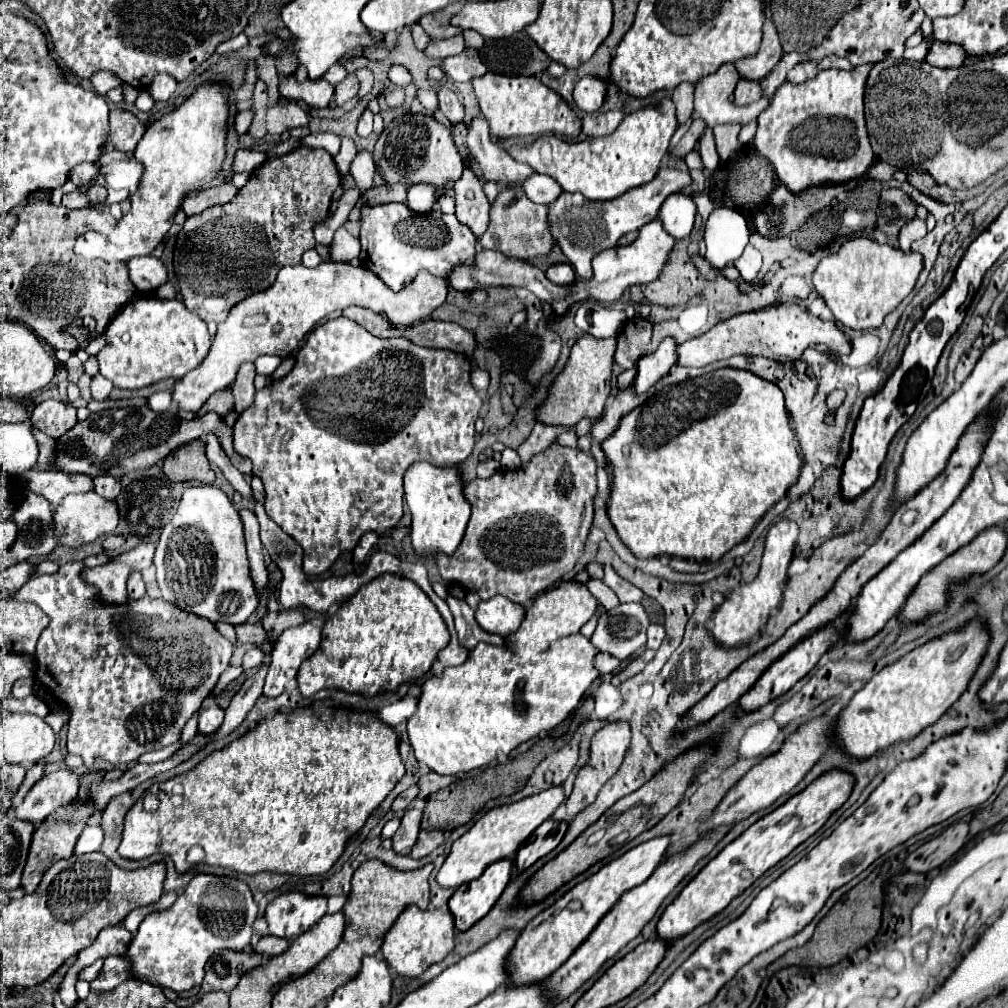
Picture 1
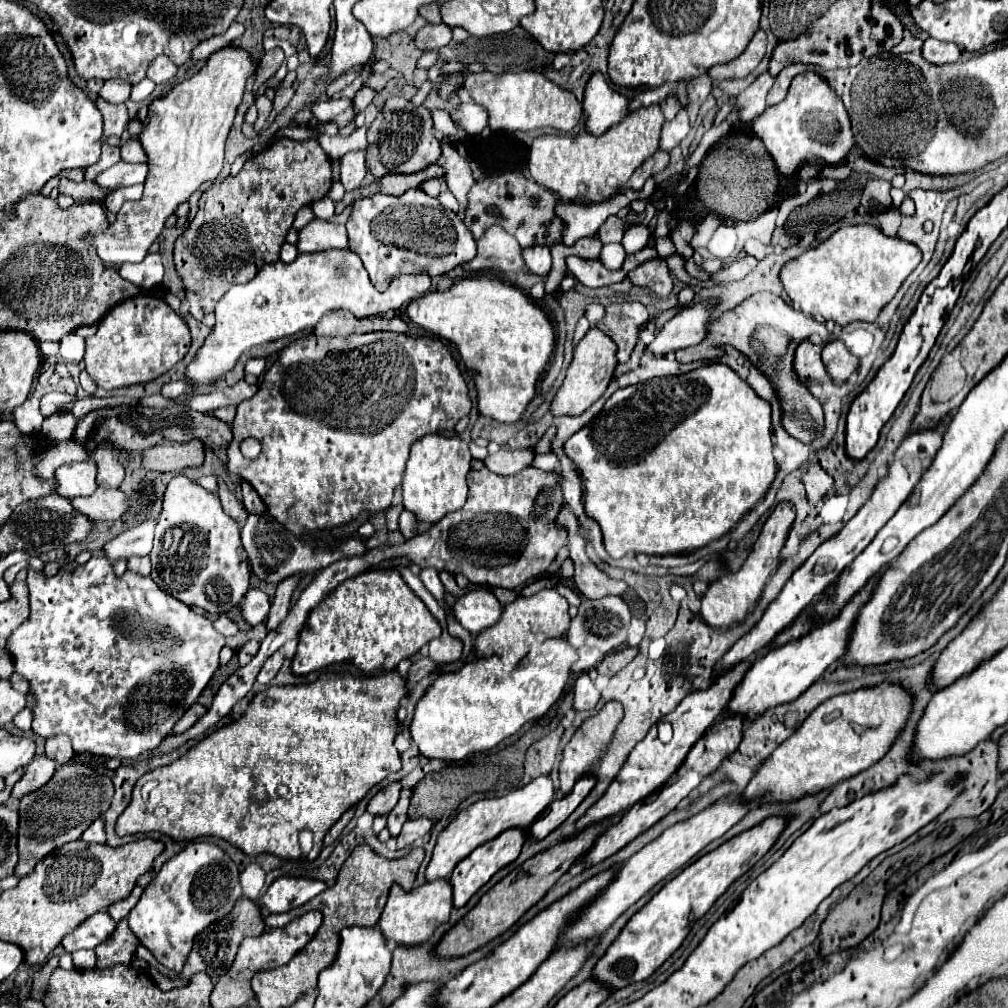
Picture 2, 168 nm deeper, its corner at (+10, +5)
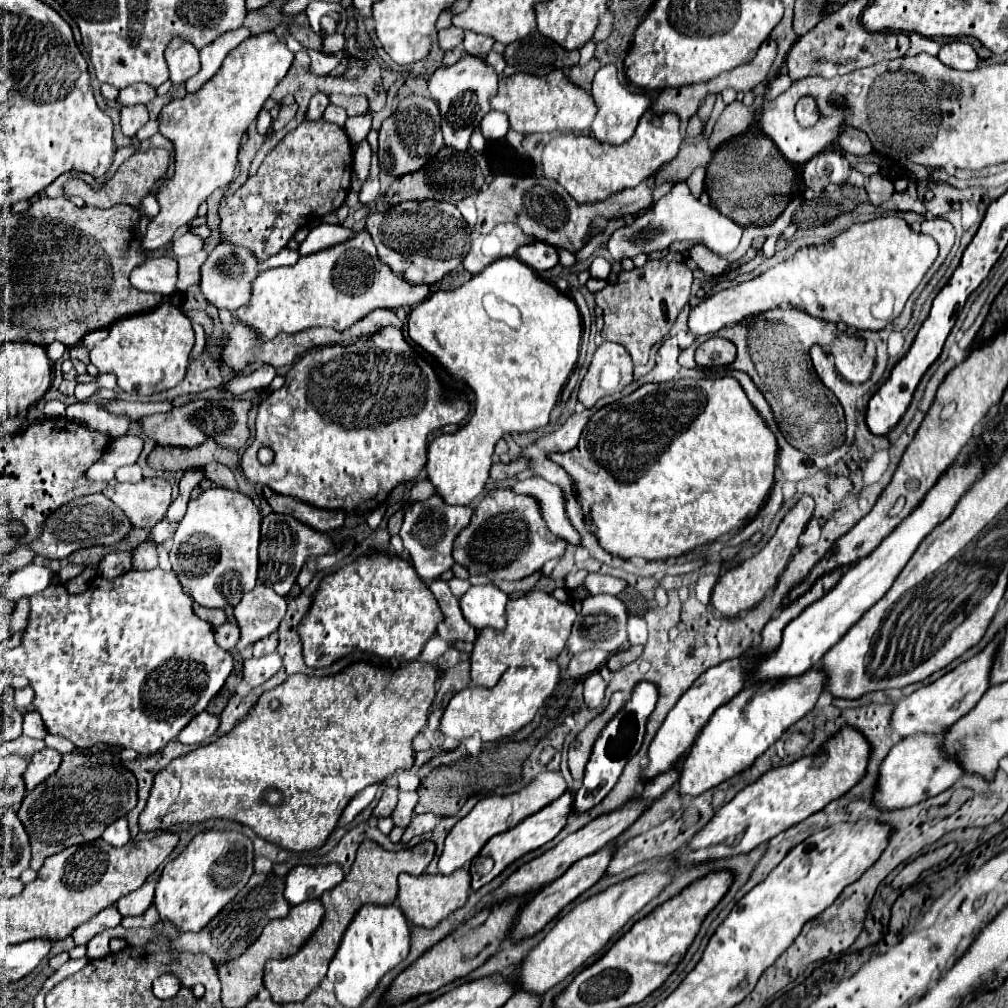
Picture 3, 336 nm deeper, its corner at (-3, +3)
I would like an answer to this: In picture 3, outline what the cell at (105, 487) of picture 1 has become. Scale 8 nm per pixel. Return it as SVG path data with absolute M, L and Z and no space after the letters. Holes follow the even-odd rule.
M125 465L117 471L115 479L119 483L137 483L139 479L143 479L143 473L141 473L141 467L139 465Z

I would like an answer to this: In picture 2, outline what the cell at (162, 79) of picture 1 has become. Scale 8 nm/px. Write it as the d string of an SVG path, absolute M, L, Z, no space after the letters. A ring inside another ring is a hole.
M156 57L150 67L148 67L148 79L154 83L166 83L168 79L172 79L176 75L178 67L168 59L168 57Z

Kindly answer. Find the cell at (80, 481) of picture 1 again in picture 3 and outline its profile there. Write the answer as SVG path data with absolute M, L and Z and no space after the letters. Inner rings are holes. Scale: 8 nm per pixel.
M121 435L113 441L113 445L103 453L101 461L91 465L87 471L87 477L93 481L105 481L113 483L115 481L115 471L123 465L133 465L143 449L143 439L141 437L131 437L131 435Z

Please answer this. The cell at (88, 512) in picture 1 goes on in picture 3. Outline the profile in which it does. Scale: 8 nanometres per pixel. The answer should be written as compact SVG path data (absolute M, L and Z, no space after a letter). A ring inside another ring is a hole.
M155 477L155 479L143 479L139 483L116 483L115 495L113 502L122 511L125 511L127 519L133 523L133 527L139 529L151 529L155 527L167 513L169 505L171 505L171 483L163 477Z

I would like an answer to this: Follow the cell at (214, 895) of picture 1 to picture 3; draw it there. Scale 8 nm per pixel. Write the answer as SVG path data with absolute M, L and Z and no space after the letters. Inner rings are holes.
M203 829L199 831L191 843L171 859L157 881L155 889L155 907L161 915L161 919L173 921L181 931L201 931L235 895L237 891L249 881L251 877L251 859L253 859L253 843L251 839L241 831L227 831L227 829Z

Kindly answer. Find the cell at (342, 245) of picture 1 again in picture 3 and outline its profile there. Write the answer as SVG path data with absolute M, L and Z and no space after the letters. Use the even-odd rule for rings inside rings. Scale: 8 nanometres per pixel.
M319 223L315 225L307 239L299 245L299 253L301 255L311 255L311 253L317 253L321 249L327 249L327 247L333 247L337 243L343 243L347 241L349 237L353 237L355 233L351 229L345 229L341 225L327 225L327 223Z

